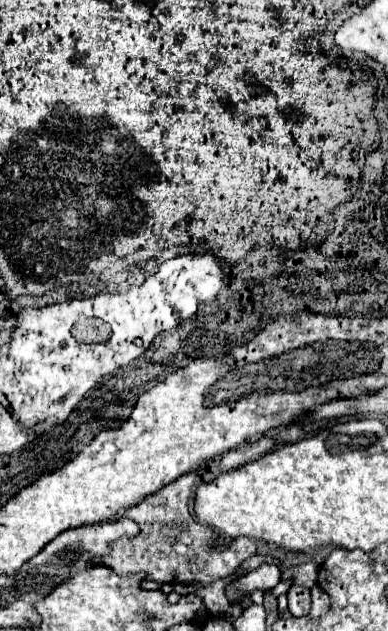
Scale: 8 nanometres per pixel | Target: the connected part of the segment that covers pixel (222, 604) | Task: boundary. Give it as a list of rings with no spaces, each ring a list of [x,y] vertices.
[[[229,576],[196,591],[195,594],[203,599],[206,609],[212,615],[223,615],[231,608],[231,602],[225,596],[223,588],[233,579],[237,579],[237,577]]]

